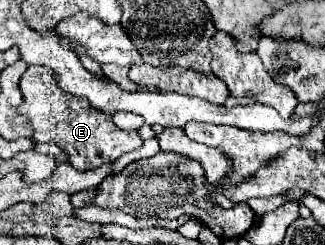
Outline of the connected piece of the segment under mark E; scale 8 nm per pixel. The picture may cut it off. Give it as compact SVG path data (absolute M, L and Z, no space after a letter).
M31 64L21 76L21 92L23 104L19 114L25 114L31 120L35 130L35 142L55 142L67 154L69 162L77 170L93 170L107 162L113 162L121 154L135 150L143 144L137 130L121 130L113 124L111 114L105 114L93 108L87 100L67 94L57 84L55 72L43 64Z

